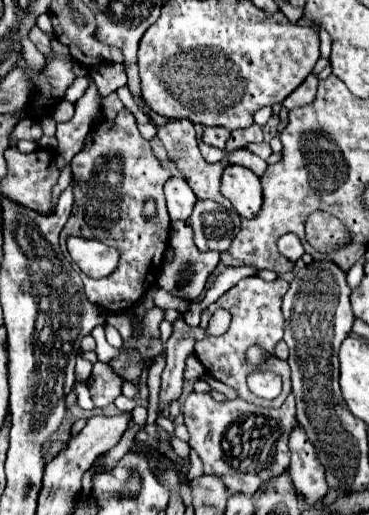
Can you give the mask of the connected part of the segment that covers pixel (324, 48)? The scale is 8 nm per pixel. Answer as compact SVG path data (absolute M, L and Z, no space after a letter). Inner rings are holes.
M314 21L314 25L320 27L320 53L322 53L322 57L330 57L330 45L332 45L332 39L330 39L328 31L326 31L320 23Z

